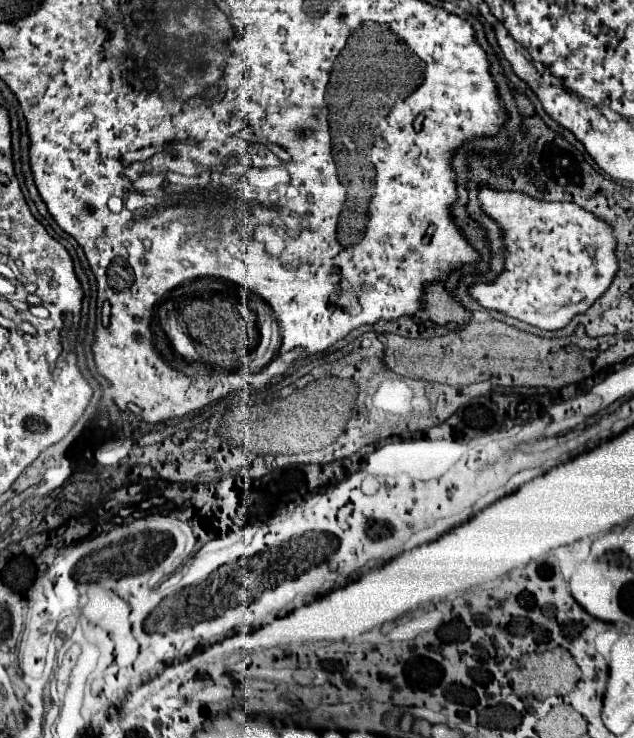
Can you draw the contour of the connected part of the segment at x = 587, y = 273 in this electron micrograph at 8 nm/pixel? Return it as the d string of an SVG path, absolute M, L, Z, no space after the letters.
M486 185L478 187L478 201L482 211L494 219L502 231L504 239L504 269L494 281L474 283L468 287L470 299L474 299L484 309L500 311L522 323L544 331L564 329L574 315L586 313L586 309L602 297L610 287L614 275L618 273L616 259L616 237L610 223L596 217L594 213L582 209L576 203L550 203L538 201L516 191L496 191Z

